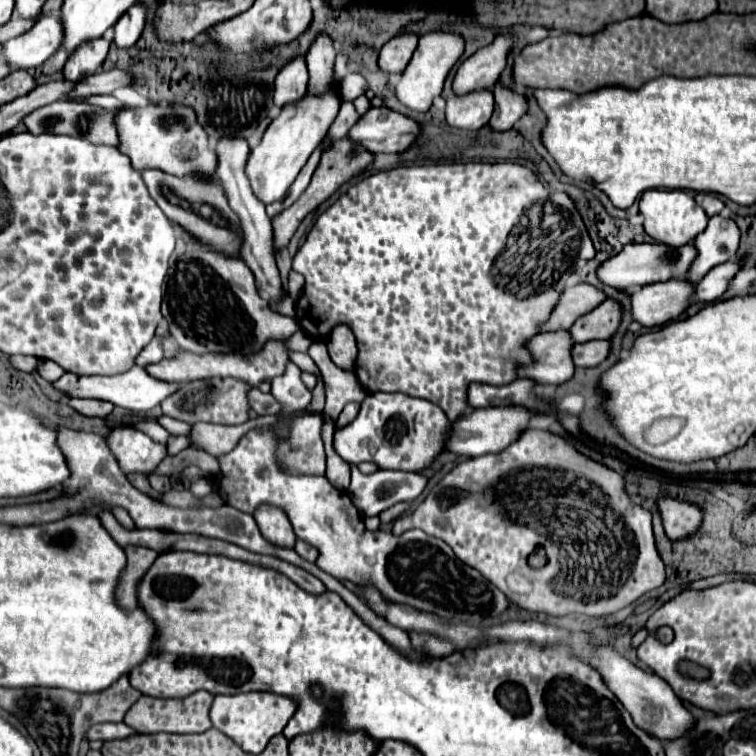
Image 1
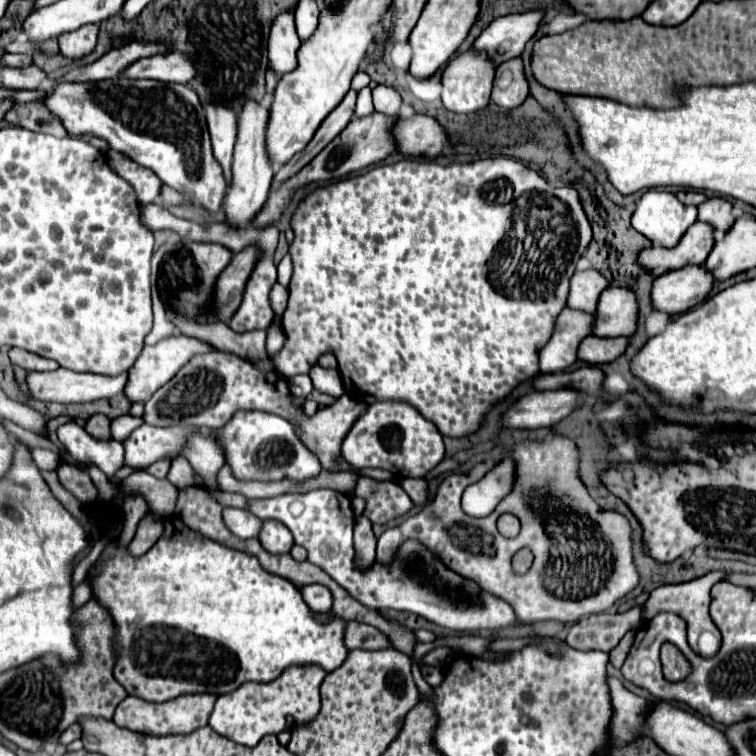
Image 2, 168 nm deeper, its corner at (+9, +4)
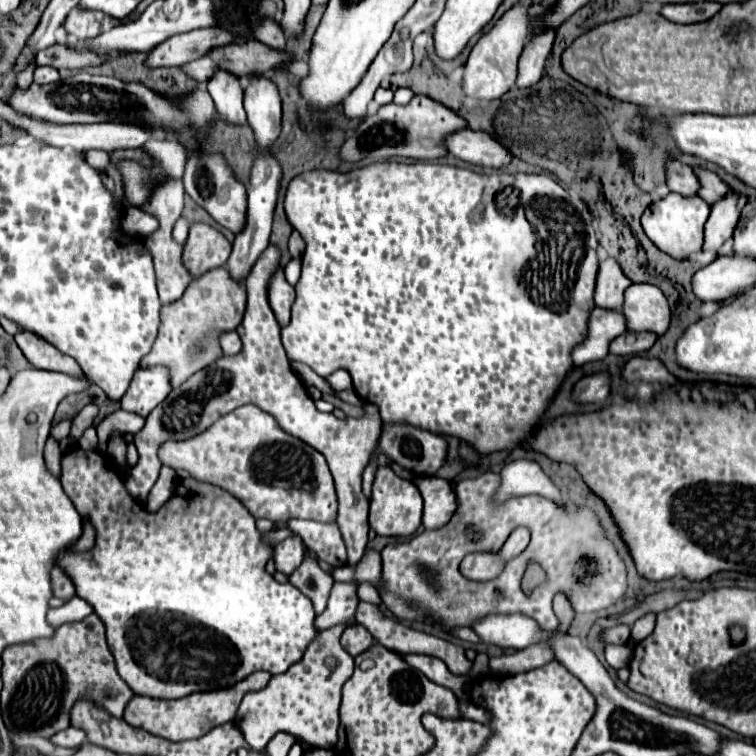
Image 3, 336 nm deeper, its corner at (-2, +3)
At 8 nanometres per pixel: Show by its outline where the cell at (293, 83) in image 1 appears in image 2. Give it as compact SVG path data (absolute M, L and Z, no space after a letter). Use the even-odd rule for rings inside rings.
M293 10L279 14L271 24L269 34L269 66L273 72L285 74L297 66L297 48L301 40L295 32Z

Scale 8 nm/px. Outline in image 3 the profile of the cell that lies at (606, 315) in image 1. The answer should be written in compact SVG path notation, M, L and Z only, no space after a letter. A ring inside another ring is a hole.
M630 285L624 291L622 315L626 319L626 329L634 333L650 331L664 335L670 325L668 301L656 285Z

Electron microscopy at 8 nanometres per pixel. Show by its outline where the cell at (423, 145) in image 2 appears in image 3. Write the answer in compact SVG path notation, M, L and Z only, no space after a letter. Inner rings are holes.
M460 129L450 135L446 135L444 145L448 153L460 161L480 165L480 167L504 167L512 161L512 155L494 141L488 133L472 131L472 129Z

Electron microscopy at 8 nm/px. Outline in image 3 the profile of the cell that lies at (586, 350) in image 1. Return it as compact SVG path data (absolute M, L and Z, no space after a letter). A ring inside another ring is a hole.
M626 331L622 335L618 335L612 343L610 343L610 353L612 355L640 355L644 351L648 351L654 341L658 337L652 335L652 333L632 333L632 331Z

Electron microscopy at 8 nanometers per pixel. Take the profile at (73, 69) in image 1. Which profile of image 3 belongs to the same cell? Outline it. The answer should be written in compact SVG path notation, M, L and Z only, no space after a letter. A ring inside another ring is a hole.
M72 9L72 15L68 15L64 29L66 29L66 33L76 35L78 39L96 37L96 35L100 35L102 19L104 19L104 13L100 13L100 11L94 13L94 11Z

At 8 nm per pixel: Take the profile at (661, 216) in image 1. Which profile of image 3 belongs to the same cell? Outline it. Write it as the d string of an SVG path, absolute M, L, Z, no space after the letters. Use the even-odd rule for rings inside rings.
M668 193L664 199L654 201L642 215L642 227L648 235L648 239L652 243L656 243L656 247L662 247L668 255L678 257L678 259L686 259L690 253L698 253L702 247L702 231L704 231L704 223L710 215L710 207L708 203L704 203L704 199L696 197L696 199L684 199L682 195L676 193Z

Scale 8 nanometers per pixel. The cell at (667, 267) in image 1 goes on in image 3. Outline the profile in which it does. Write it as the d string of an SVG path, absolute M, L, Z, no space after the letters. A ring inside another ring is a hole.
M728 195L728 199L722 199L720 203L712 205L710 217L704 227L704 251L718 253L718 249L732 237L732 231L740 217L736 201L738 195Z

